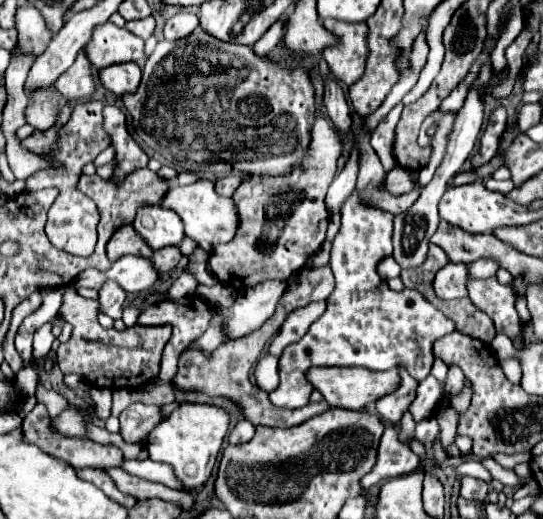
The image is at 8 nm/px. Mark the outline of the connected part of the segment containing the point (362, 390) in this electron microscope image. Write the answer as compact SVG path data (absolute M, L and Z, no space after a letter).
M311 367L307 371L307 381L325 397L331 407L361 409L373 405L385 393L391 393L399 385L397 369L389 371L369 371L365 367Z

